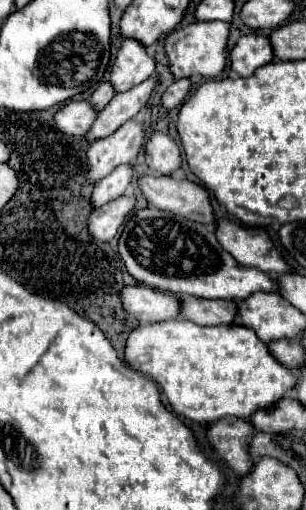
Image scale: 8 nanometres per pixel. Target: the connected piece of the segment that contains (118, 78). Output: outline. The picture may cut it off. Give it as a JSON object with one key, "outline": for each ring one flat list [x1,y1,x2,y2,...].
{"outline":[[125,38,111,66,109,82,115,86,117,92,125,92,147,80,153,72,155,60,147,54,147,48,133,38]]}

